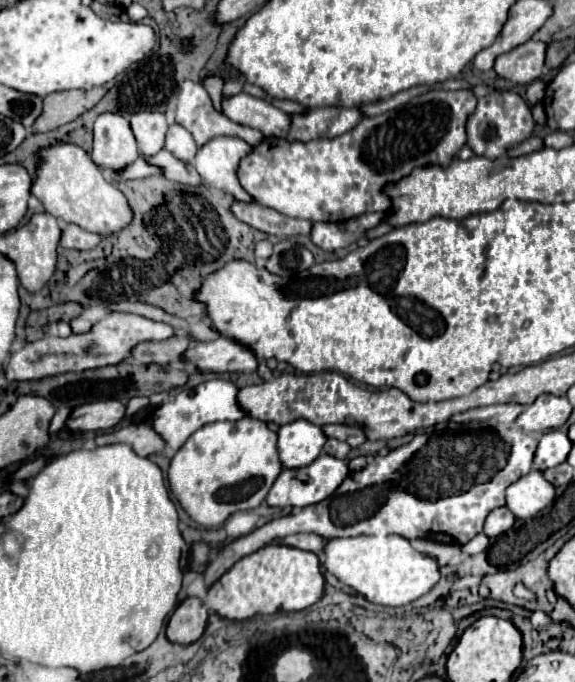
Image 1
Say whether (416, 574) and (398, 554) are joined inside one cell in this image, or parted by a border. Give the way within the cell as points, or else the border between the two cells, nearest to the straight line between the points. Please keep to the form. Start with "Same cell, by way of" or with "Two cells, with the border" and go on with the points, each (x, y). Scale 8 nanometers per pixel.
Same cell, by way of (412, 576)

